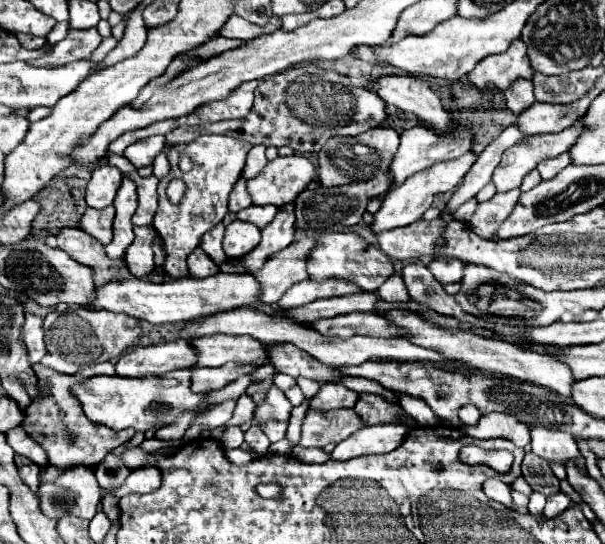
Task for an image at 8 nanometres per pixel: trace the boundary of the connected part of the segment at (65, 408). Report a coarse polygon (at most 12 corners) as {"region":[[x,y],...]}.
{"region":[[33,365],[45,397],[21,427],[49,453],[41,481],[95,467],[135,435],[85,417],[81,377]]}

